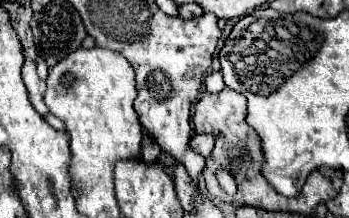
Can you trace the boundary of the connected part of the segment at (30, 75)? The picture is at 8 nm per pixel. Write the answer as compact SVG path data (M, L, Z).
M26 59L26 63L24 63L22 77L24 77L24 83L26 83L26 87L28 87L28 93L30 93L30 97L32 97L32 105L34 105L36 111L44 117L44 115L48 113L48 109L46 109L46 105L44 105L44 101L42 101L46 83L38 79L38 75L36 75L36 65L34 65L30 59Z

